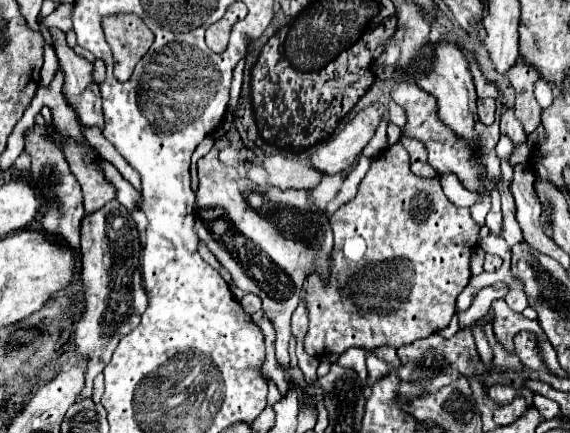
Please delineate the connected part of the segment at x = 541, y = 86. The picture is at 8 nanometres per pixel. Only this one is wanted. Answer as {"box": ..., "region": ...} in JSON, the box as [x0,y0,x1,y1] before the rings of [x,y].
{"box":[536,80,554,110],"region":[[[542,80],[536,82],[536,100],[538,100],[538,104],[540,104],[542,110],[546,110],[550,106],[550,102],[554,100],[554,92]]]}

